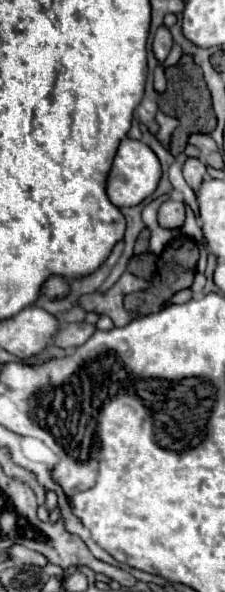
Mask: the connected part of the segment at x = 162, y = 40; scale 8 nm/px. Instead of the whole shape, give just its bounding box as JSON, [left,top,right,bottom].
[152,25,172,63]

